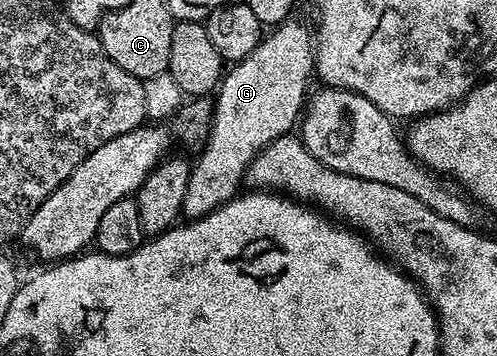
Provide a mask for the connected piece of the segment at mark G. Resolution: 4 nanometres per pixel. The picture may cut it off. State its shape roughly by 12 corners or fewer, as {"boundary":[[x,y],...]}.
{"boundary":[[286,19],[225,73],[182,216],[239,195],[299,123],[312,28]]}

